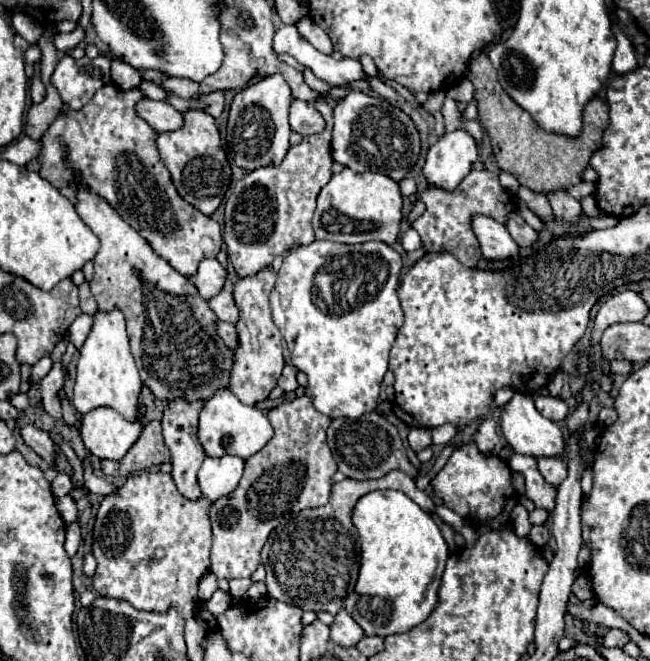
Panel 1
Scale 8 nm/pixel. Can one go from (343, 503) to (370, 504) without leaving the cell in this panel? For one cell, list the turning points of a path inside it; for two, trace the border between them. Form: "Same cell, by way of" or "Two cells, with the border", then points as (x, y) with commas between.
Two cells, with the border (355, 583), (359, 576), (360, 549), (358, 548), (359, 534), (352, 522), (352, 514), (355, 505), (362, 496), (376, 490), (399, 490), (428, 513)

